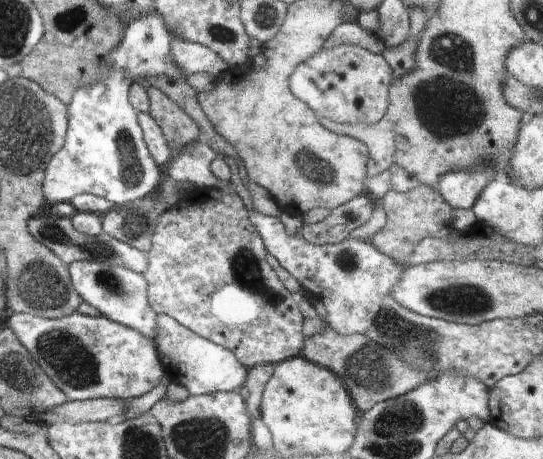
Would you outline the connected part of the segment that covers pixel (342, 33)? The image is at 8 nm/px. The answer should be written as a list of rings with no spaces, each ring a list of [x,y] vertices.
[[[356,21],[338,25],[324,42],[322,50],[330,50],[340,44],[355,44],[379,55],[383,55],[386,49],[382,40],[378,40],[374,34],[366,32]]]

